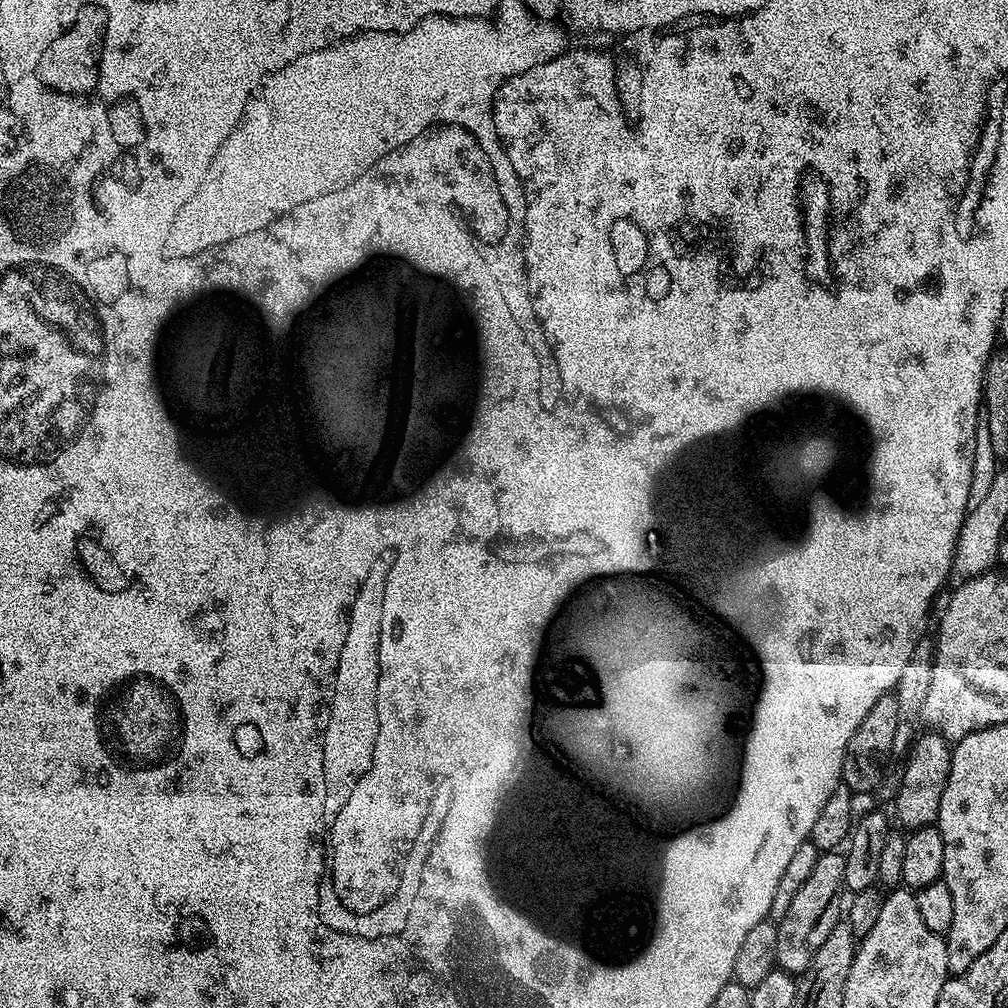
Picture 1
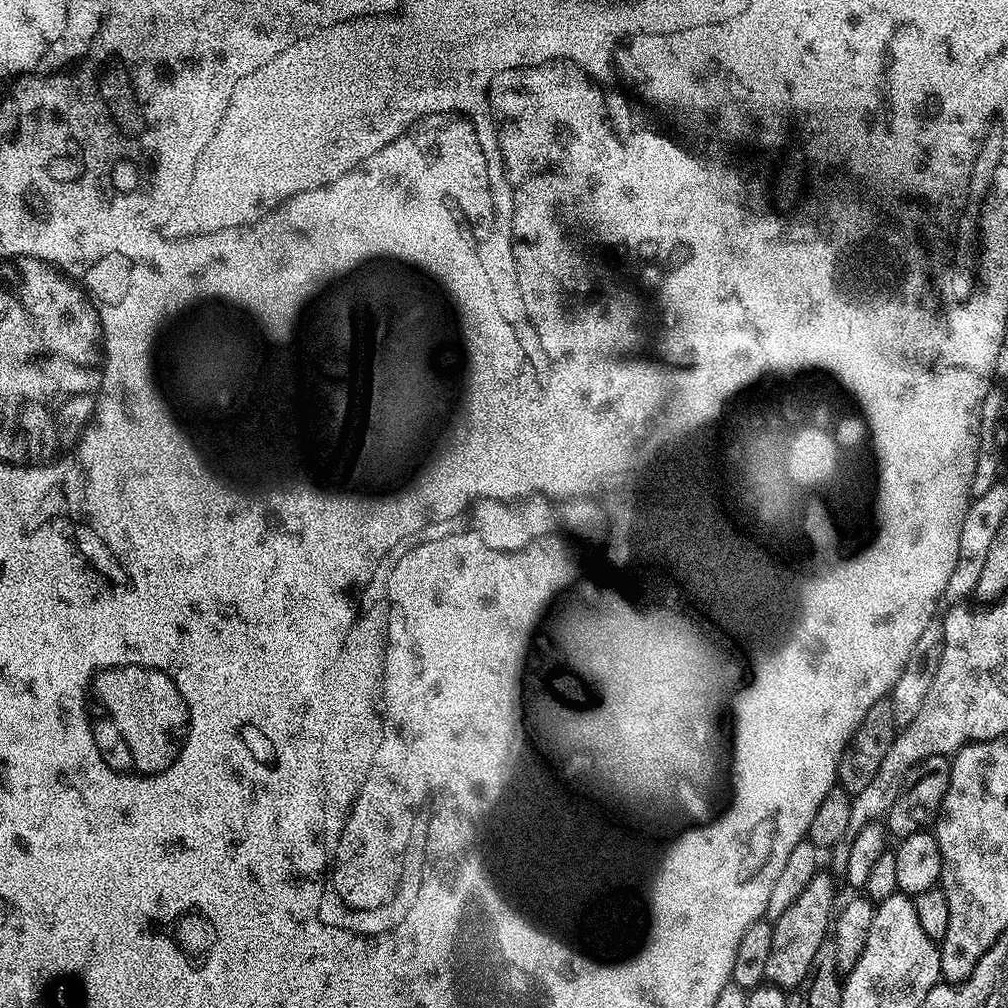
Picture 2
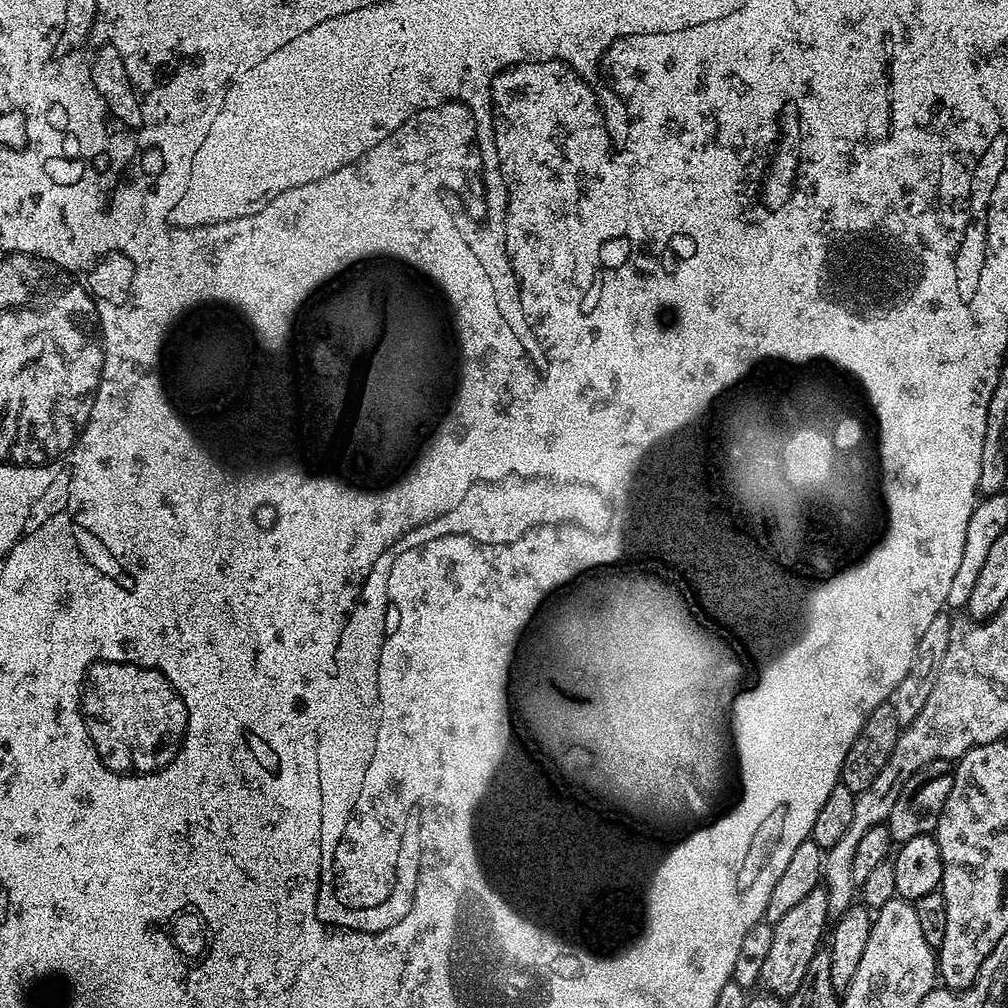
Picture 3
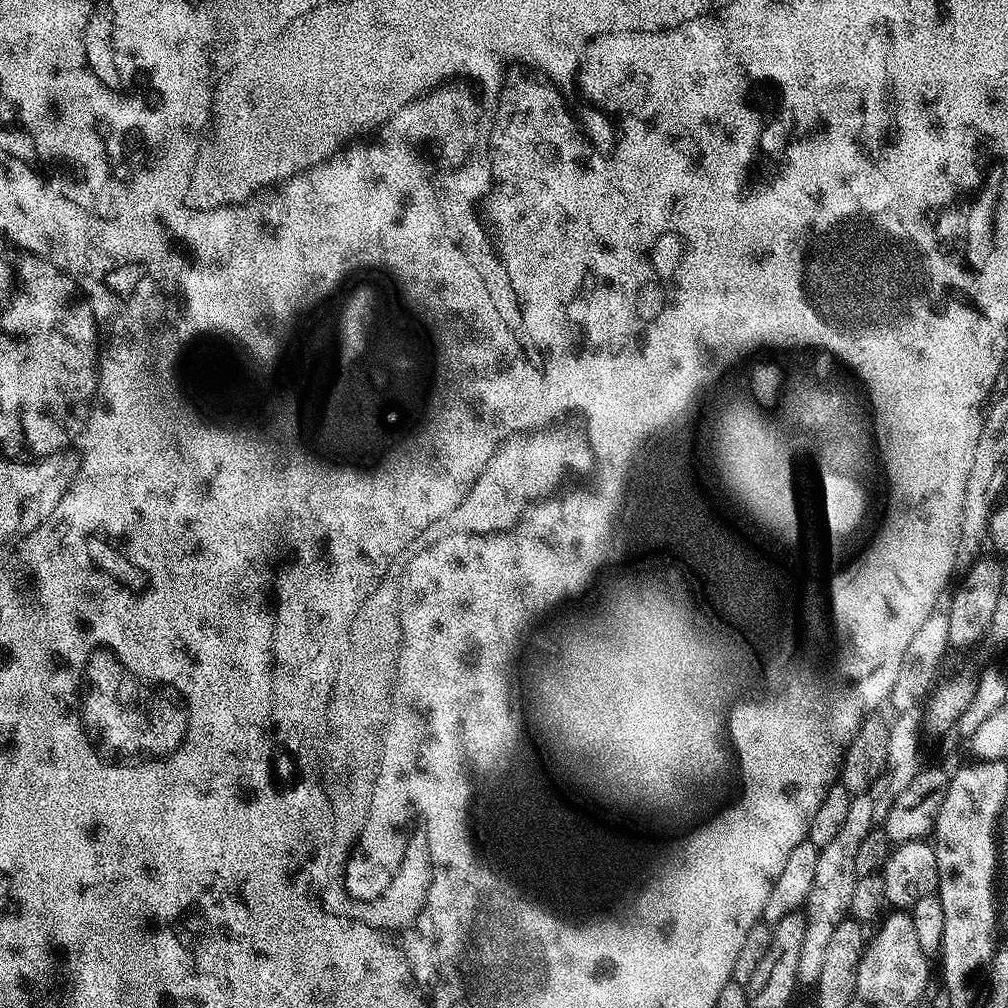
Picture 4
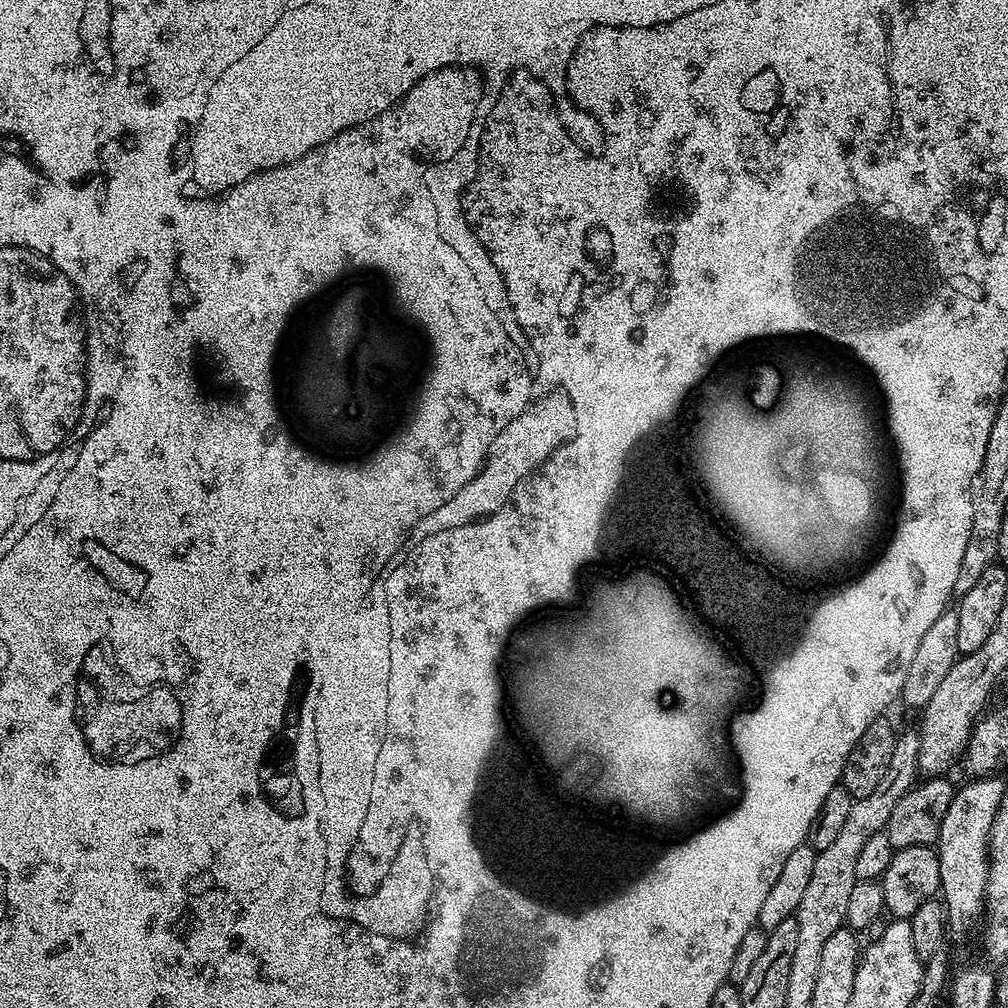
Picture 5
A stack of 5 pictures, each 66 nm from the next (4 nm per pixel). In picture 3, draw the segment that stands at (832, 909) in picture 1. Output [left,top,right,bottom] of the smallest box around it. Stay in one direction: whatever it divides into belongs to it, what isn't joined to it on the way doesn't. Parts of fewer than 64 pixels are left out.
[759,887,829,998]

